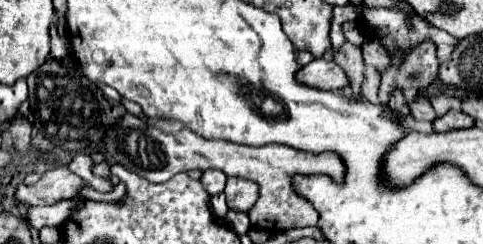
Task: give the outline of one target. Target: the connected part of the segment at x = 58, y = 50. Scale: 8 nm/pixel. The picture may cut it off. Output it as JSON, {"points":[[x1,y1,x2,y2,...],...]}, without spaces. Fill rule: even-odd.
{"points":[[56,22,51,24,50,36,50,57,54,59,65,58,70,53,71,46,68,37,60,36,58,34]]}

